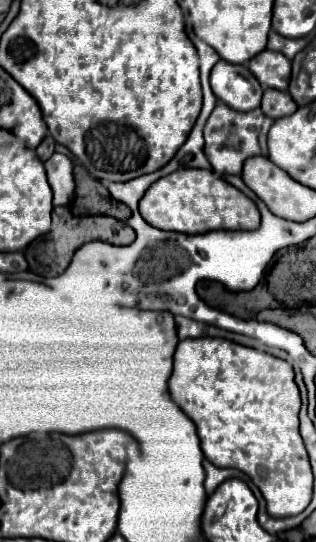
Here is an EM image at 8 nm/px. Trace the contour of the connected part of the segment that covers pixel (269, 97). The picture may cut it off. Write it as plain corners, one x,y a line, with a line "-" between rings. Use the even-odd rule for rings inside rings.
266,88
260,108
266,116
276,120
276,118
282,118
282,116
290,116
298,106
288,92
280,92
276,88

